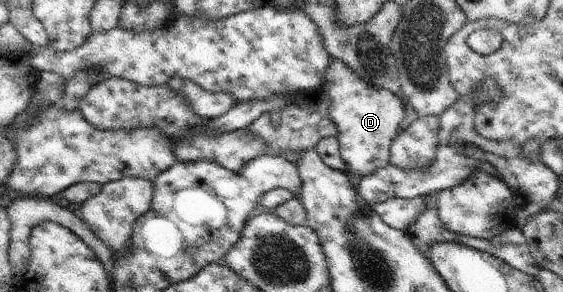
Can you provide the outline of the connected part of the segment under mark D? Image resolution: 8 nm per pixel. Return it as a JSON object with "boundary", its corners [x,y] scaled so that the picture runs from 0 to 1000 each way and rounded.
{"boundary":[[[588,199],[570,271],[570,301],[588,332],[584,397],[597,425],[595,466],[602,483],[602,534],[613,551],[613,592],[648,610],[686,572],[693,500],[719,397],[721,346],[693,308],[648,281],[600,199]]]}

